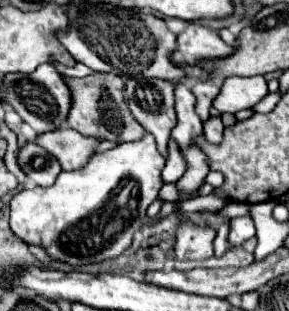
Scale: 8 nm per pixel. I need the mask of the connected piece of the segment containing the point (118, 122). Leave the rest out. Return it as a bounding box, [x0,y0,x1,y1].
[68,74,144,144]

